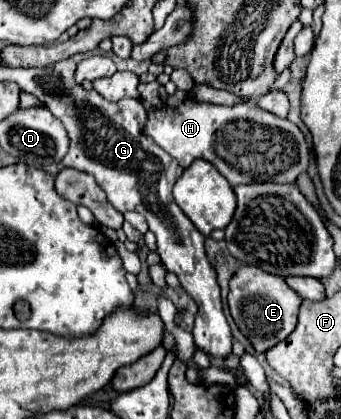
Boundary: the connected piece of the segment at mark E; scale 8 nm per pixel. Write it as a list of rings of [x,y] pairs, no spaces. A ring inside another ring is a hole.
[[[254,265],[238,267],[230,279],[228,305],[232,319],[238,325],[240,333],[252,343],[258,353],[266,353],[270,347],[284,341],[294,331],[300,303],[302,297],[286,285],[284,277],[266,273]]]

